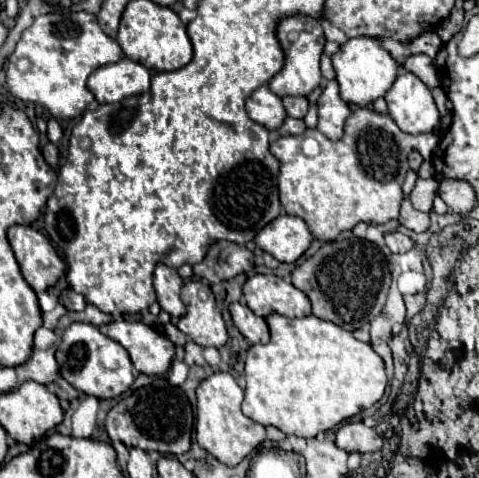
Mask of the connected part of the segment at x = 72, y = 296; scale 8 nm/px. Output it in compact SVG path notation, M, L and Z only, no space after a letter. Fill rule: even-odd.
M66 289L62 295L60 295L60 303L68 309L68 311L82 311L86 307L86 301L82 295L74 293L72 289Z

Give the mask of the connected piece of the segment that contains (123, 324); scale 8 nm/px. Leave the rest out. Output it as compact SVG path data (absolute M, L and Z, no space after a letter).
M112 321L108 337L128 351L132 365L144 375L164 375L174 361L172 341L142 321Z

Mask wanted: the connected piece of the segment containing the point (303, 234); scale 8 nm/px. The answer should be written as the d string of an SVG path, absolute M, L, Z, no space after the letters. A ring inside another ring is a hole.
M282 213L274 221L270 221L258 235L256 245L276 257L282 263L296 263L302 253L312 243L312 233L304 225L300 217L290 217Z

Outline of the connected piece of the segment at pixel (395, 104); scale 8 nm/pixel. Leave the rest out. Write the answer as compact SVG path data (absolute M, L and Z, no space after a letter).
M412 73L398 75L394 85L384 95L388 103L388 115L396 121L396 125L406 133L430 133L440 123L440 113L436 109L436 103L432 99L430 89Z

